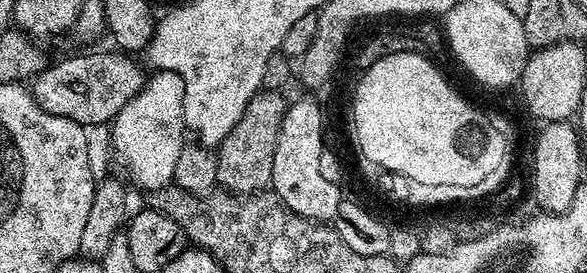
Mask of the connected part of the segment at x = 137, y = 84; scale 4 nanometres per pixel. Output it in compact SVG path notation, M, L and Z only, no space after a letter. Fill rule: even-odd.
M120 50L113 52L85 52L82 56L69 56L58 64L50 63L32 81L33 96L47 110L47 114L59 114L59 118L71 118L71 122L92 126L116 120L119 110L131 102L144 87L147 72L136 64L132 55Z

